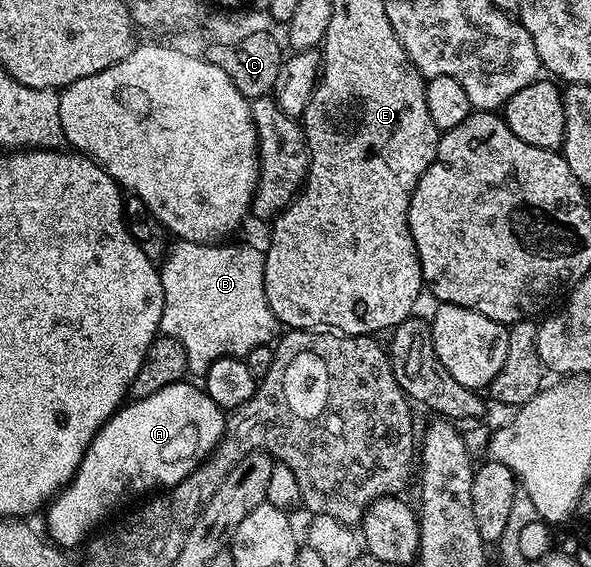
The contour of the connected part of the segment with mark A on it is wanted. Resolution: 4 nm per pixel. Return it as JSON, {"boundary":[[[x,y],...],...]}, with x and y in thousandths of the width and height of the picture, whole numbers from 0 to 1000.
{"boundary":[[[306,670],[286,683],[272,683],[272,690],[264,690],[245,704],[210,713],[200,728],[191,730],[161,762],[161,772],[130,824],[127,843],[93,871],[76,898],[78,945],[102,968],[120,972],[125,961],[139,963],[162,931],[159,926],[186,898],[198,896],[213,869],[242,869],[262,854],[288,859],[306,852],[306,845],[327,832],[364,790],[377,765],[381,725],[372,714],[360,711],[360,704],[354,704],[354,697],[345,693],[335,677],[316,677],[315,670]]]}

